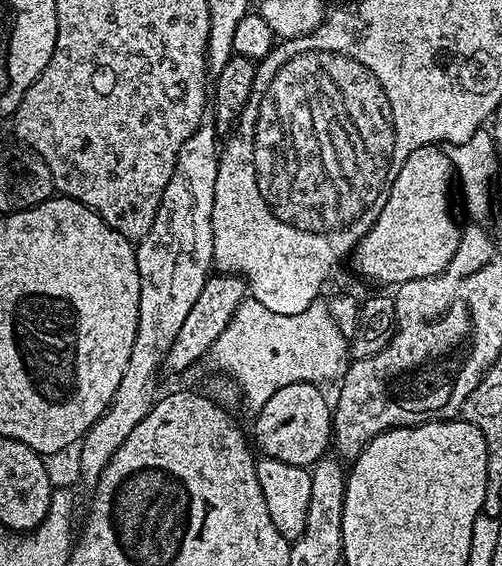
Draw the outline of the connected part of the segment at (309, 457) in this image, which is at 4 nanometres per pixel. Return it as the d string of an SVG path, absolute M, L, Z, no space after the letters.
M315 382L286 384L286 388L278 388L278 392L274 392L274 396L270 396L270 400L255 411L256 423L252 426L251 437L255 449L263 457L282 460L282 464L310 468L329 453L333 407L320 390L323 389Z

